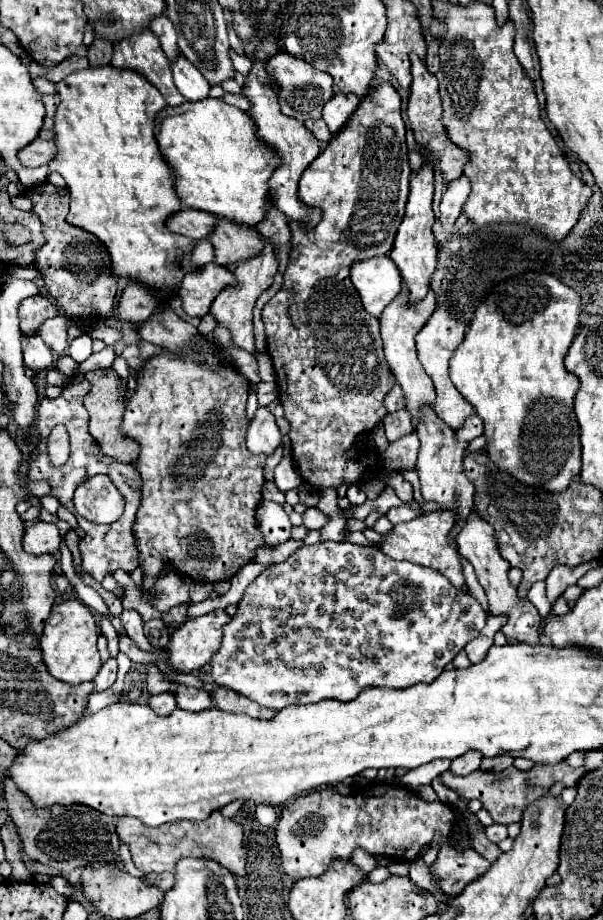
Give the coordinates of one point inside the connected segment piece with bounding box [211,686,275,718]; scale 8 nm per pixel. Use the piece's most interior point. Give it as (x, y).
(225, 699)

